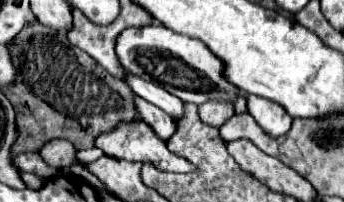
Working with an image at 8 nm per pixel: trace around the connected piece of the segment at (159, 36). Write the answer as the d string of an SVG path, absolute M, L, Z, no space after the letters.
M149 24L143 28L125 28L117 36L115 54L125 70L135 72L143 80L151 80L163 90L171 92L173 96L179 96L183 102L203 104L207 100L231 100L239 94L247 96L239 88L227 84L223 80L223 64L215 54L209 52L209 48L189 36L175 34L169 28L163 28L161 24Z

